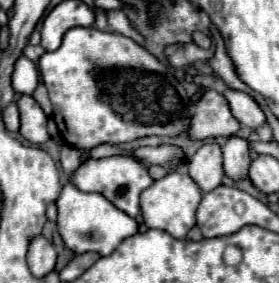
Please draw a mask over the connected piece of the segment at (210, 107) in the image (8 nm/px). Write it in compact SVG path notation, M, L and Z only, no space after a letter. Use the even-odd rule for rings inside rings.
M206 91L200 101L189 107L190 129L188 137L204 141L210 137L230 137L240 129L240 123L232 117L228 103L218 91Z

